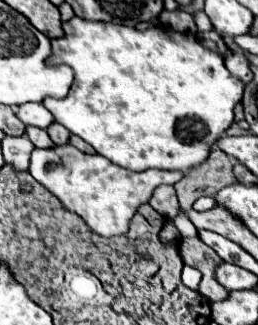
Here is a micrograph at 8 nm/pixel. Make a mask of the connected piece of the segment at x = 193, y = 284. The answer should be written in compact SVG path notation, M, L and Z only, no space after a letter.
M184 266L184 270L182 270L182 282L184 282L188 288L198 290L200 280L202 280L200 270L196 270L196 268L192 268L192 266Z

